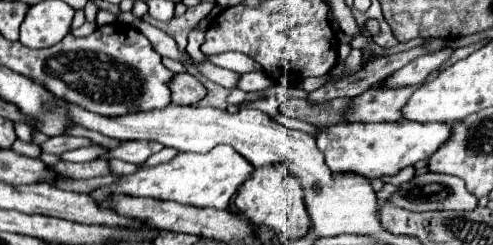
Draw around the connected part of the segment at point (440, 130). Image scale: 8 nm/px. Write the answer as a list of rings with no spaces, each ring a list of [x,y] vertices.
[[[348,123],[320,131],[316,135],[316,143],[320,143],[318,147],[326,155],[326,163],[334,173],[352,171],[374,179],[380,175],[394,175],[396,171],[414,165],[420,159],[430,159],[430,155],[434,155],[450,135],[450,123]]]

